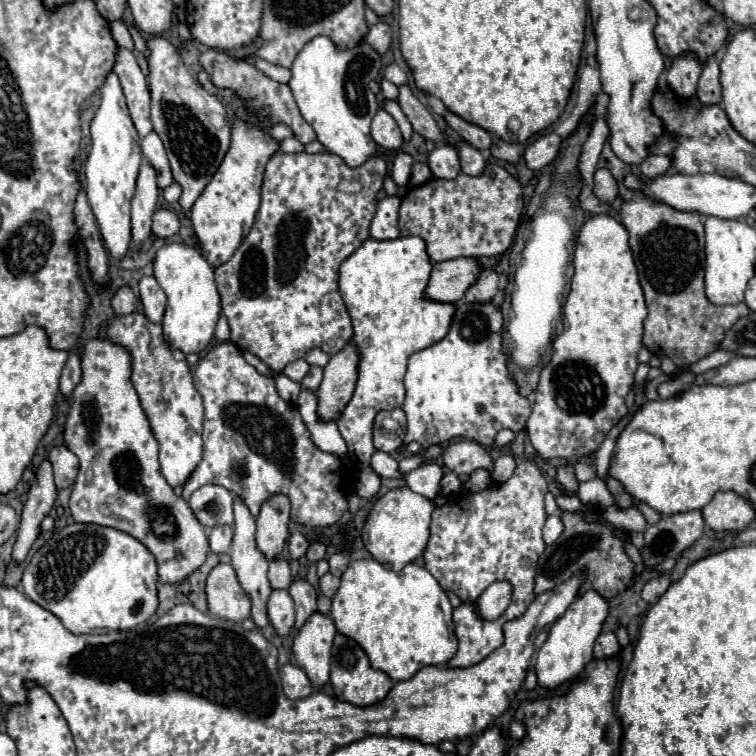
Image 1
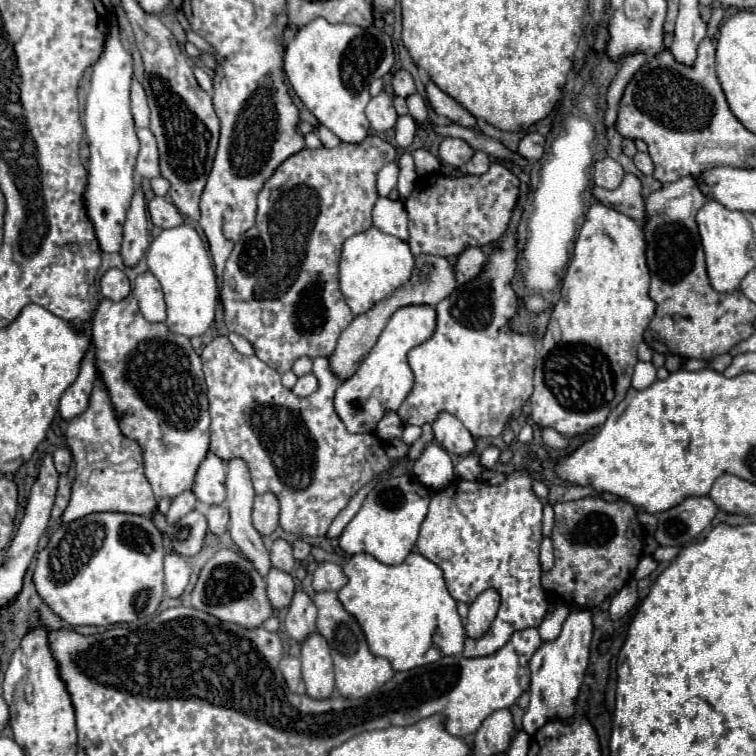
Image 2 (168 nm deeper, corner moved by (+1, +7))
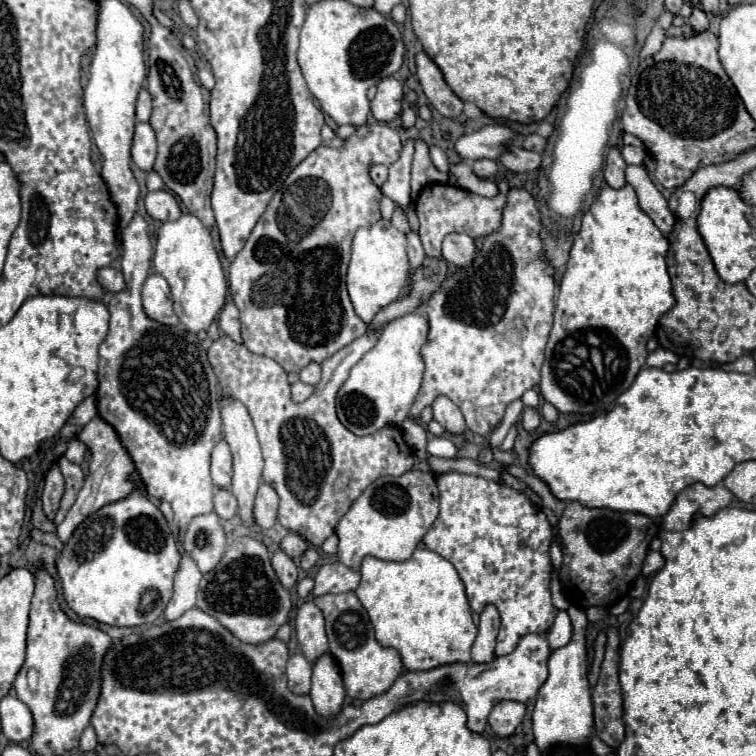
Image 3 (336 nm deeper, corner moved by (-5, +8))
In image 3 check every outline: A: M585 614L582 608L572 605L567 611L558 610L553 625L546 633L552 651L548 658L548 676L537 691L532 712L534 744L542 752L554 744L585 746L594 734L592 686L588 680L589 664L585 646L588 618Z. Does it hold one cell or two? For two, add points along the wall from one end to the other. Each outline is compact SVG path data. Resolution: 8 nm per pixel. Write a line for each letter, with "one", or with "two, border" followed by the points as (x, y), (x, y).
A: two, border (567, 611), (571, 624), (570, 639), (564, 645), (556, 647), (552, 651)

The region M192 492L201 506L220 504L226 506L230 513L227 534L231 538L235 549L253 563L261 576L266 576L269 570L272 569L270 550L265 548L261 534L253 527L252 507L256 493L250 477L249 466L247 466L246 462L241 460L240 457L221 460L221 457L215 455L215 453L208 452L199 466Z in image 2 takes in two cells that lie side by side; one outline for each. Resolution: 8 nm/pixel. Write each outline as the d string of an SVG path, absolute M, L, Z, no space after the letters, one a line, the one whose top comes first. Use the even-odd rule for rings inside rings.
M208 452L196 474L193 494L199 505L220 505L226 499L226 466L221 457Z
M240 457L224 460L224 463L226 466L226 499L224 505L230 513L230 524L228 525L227 534L231 538L235 549L240 551L240 553L253 563L261 576L266 576L269 570L272 569L270 550L265 548L261 534L253 527L252 507L256 493L250 477L249 466Z

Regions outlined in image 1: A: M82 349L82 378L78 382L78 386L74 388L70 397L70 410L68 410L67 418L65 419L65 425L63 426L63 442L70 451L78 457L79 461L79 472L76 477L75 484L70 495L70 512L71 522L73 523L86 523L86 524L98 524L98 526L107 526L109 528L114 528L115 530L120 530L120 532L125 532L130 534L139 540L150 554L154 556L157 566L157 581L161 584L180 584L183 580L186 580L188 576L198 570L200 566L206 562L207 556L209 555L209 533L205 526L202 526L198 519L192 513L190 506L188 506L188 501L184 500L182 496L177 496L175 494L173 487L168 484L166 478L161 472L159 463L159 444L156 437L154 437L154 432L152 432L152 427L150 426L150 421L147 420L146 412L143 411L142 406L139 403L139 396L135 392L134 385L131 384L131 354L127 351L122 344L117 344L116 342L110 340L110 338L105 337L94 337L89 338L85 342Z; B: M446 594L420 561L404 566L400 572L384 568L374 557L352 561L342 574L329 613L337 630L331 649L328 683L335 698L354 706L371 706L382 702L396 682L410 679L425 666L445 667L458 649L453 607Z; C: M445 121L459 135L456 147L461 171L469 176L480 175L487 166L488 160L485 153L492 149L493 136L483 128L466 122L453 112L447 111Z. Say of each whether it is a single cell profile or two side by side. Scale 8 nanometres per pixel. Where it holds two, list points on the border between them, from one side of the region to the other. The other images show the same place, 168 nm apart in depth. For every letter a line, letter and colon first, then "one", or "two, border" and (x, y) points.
A: one
B: two, border (337, 633), (353, 639), (362, 648), (369, 663), (395, 682)
C: two, border (459, 140), (467, 141), (484, 153)

